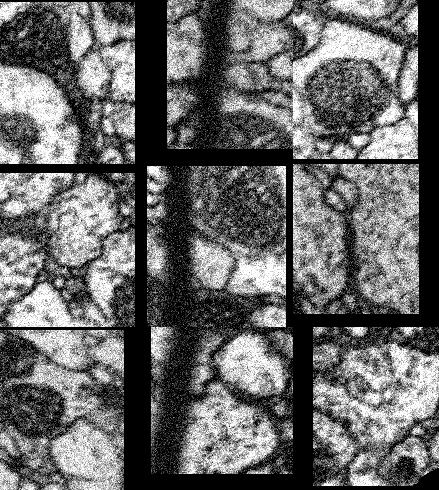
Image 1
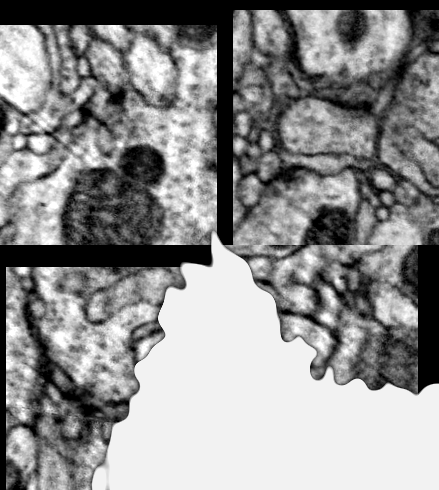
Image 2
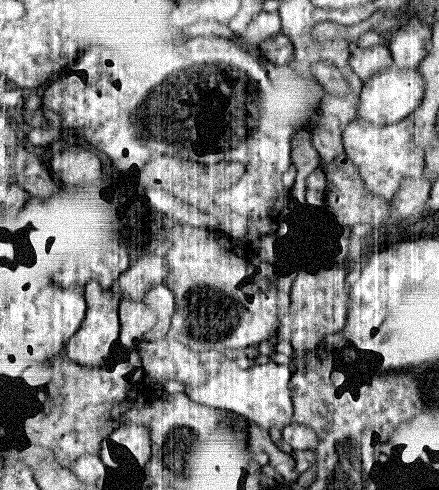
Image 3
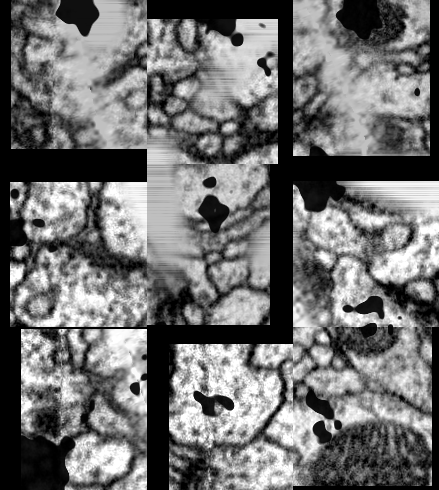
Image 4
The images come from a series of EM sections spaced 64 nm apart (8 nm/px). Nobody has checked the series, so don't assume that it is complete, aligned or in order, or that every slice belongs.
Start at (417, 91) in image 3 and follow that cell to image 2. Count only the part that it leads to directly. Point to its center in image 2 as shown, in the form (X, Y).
(154, 76)

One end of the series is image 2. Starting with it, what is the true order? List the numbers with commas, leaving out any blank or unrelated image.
2, 4, 1, 3

